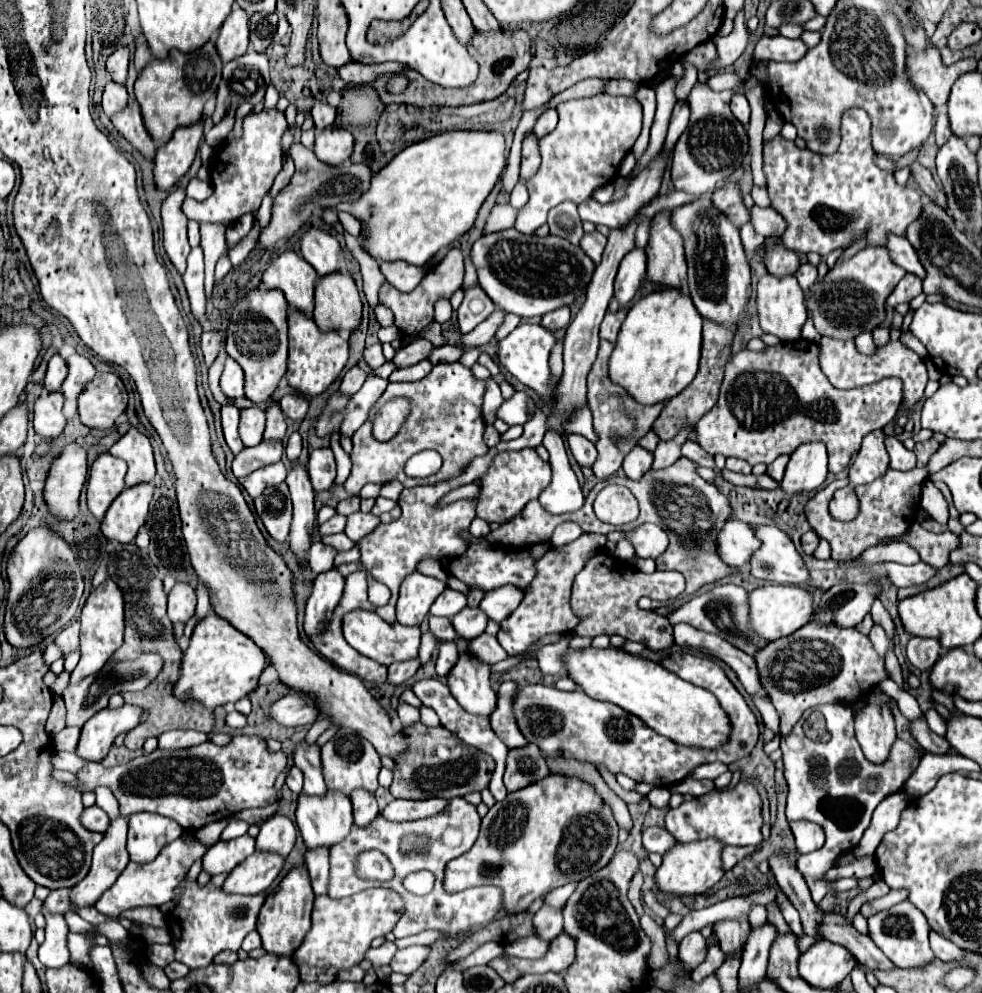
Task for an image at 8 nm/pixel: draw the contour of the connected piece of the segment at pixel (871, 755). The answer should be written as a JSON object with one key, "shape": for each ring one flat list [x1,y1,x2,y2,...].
{"shape":[[866,704,864,710,856,716,856,738,870,762,886,762,890,748,896,742,894,716,888,714,888,710,882,706]]}

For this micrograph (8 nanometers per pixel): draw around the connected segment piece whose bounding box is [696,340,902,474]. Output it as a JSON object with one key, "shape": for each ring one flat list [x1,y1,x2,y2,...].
{"shape":[[796,340,796,342,782,342,776,348,766,348,764,352,742,350,732,356,728,362,728,370,724,374,724,382,720,388,720,398,716,406,700,418,696,426,698,444,712,456,734,456,746,460,750,466,762,462,770,464,782,454,792,454,802,442,822,440,828,446,830,456,830,472,840,472,850,464,854,452,858,452,862,438,878,428,884,428,898,412,902,398,902,382,896,378,880,380,870,386,854,388,854,390,836,390,818,364,818,350,814,342]]}

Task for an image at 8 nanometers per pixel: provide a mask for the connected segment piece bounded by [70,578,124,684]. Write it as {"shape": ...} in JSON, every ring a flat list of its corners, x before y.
{"shape":[[114,580,102,582,86,600,82,608,82,630,80,630,80,650,82,658,70,676,70,684,78,684,90,674,98,674,106,660,122,646,124,636,124,596]]}

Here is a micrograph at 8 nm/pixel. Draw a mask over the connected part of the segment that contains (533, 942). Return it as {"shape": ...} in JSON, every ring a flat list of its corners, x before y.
{"shape":[[536,936,518,938,504,946,504,954,514,956,514,958,540,958,546,954,546,950,548,950,548,942]]}

